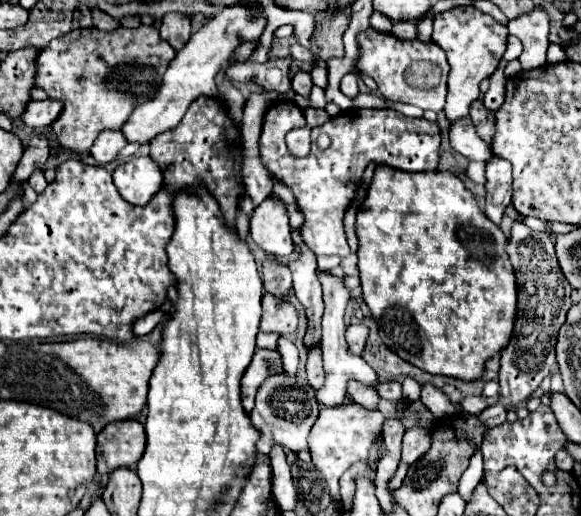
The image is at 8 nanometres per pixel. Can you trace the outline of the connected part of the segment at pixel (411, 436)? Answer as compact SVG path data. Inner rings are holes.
M413 427L413 429L405 431L405 435L403 435L401 463L399 463L399 469L397 469L395 477L389 483L389 491L401 487L409 463L415 463L417 459L421 459L429 449L431 449L431 433L429 433L429 429L425 429L425 427Z

